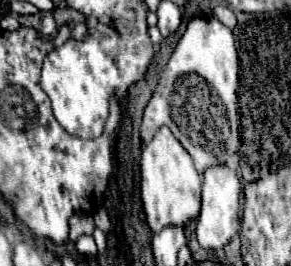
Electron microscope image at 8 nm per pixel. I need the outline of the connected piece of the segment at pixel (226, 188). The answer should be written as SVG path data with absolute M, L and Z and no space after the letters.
M224 166L208 168L204 172L204 184L202 184L202 210L196 223L196 235L198 244L204 250L220 250L224 248L230 238L240 230L240 180L234 172L230 172Z

